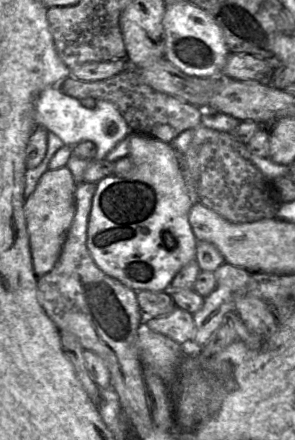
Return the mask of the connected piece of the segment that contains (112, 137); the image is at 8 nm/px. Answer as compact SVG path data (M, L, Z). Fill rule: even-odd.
M48 87L39 94L35 102L34 122L36 127L42 127L48 132L54 133L69 147L84 141L91 141L95 144L97 150L93 159L80 159L71 154L68 160L66 167L71 171L77 184L85 183L83 182L84 172L91 160L103 160L108 152L132 132L112 103L100 99L95 100L95 107L88 109L81 104L80 100L62 93L57 87Z

